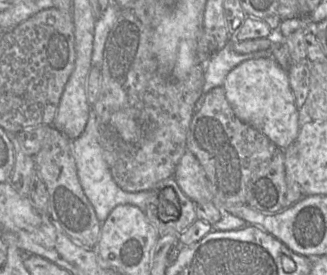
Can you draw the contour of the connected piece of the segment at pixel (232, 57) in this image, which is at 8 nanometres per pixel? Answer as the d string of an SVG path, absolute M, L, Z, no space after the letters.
M229 43L217 54L211 57L204 66L204 84L202 94L194 105L194 112L200 110L207 93L214 87L223 86L227 74L238 64L254 58L272 57L269 50L236 53Z

